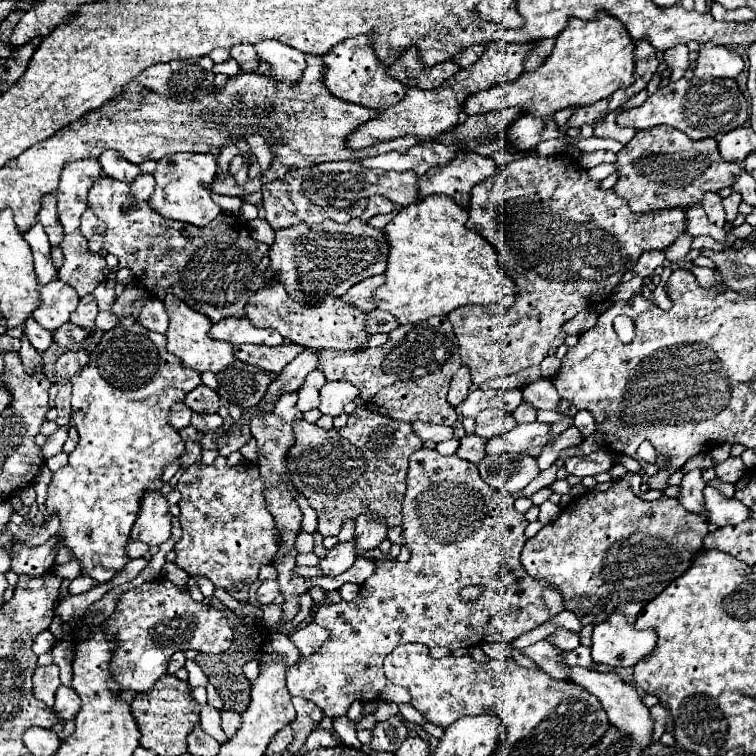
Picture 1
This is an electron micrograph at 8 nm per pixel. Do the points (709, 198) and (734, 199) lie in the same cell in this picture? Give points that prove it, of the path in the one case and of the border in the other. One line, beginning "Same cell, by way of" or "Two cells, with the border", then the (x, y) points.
Two cells, with the border (723, 199), (722, 206), (725, 210), (725, 221), (727, 222), (727, 225)

